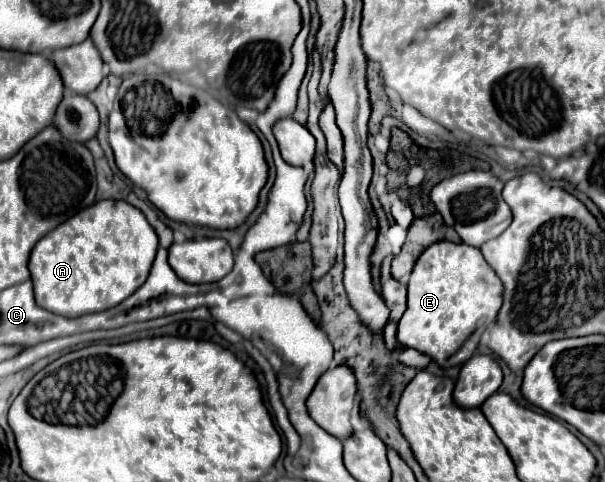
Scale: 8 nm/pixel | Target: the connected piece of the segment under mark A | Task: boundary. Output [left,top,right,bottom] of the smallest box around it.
[29,200,157,318]

